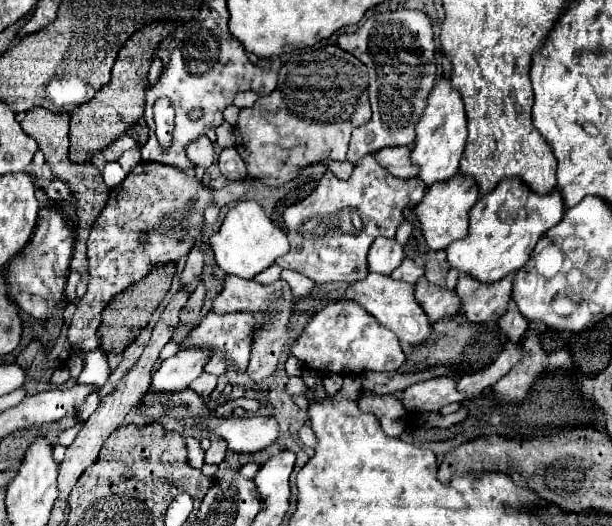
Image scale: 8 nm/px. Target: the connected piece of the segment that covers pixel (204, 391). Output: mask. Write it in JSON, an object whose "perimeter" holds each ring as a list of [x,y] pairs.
{"perimeter":[[[203,373],[203,375],[199,375],[199,379],[195,379],[195,383],[191,383],[189,389],[193,389],[197,395],[211,395],[215,385],[217,385],[217,377]]]}

